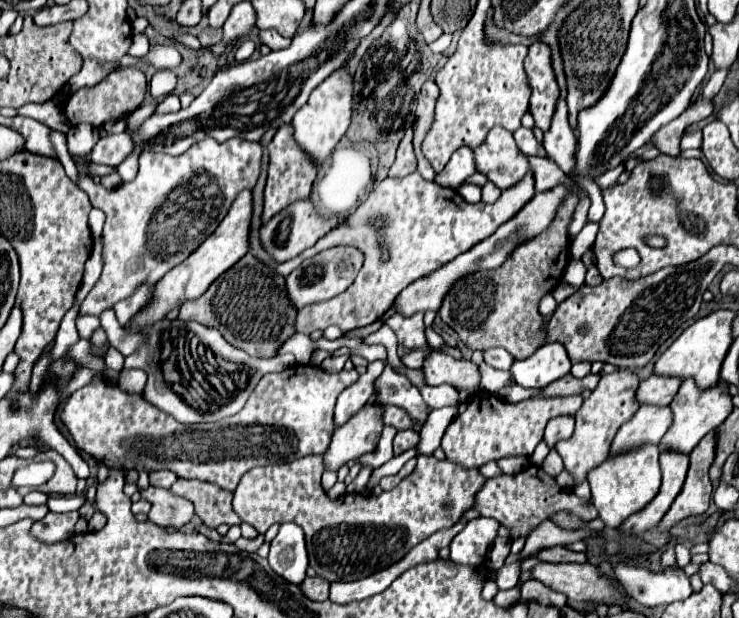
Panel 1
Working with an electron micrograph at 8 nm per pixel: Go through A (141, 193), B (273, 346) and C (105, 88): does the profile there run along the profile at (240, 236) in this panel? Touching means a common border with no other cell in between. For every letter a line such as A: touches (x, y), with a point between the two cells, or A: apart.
A: touches (206, 235)
B: touches (214, 280)
C: apart

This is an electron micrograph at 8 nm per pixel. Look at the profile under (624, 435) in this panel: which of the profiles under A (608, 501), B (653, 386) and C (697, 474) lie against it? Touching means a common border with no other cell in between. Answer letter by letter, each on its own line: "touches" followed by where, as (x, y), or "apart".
A: touches (635, 448)
B: touches (655, 404)
C: apart

